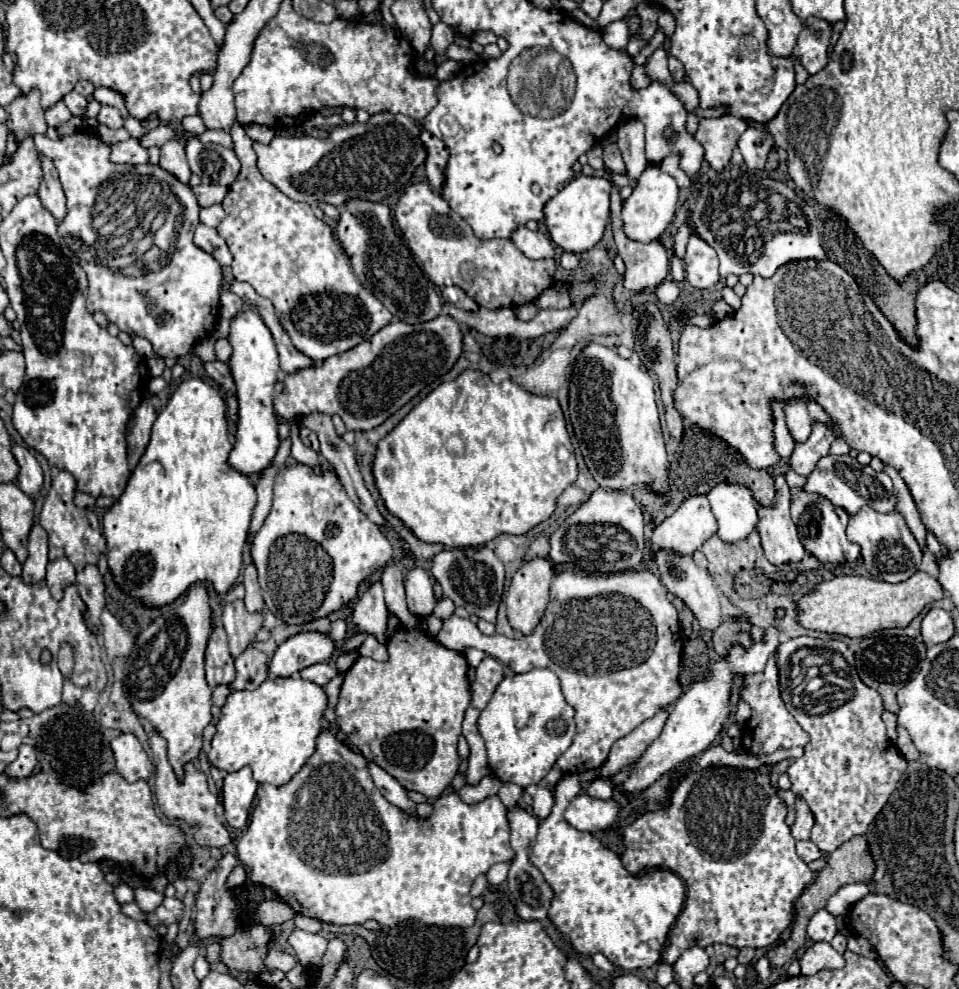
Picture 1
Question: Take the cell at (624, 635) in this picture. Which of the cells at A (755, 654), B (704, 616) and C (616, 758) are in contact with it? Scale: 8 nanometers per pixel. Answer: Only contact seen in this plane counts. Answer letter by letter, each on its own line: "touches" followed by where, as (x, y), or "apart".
A: touches (676, 699)
B: touches (661, 582)
C: touches (628, 733)

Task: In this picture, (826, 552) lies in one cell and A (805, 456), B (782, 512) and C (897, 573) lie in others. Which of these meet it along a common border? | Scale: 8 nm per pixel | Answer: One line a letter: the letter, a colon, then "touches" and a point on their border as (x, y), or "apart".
A: touches (796, 473)
B: touches (791, 516)
C: touches (851, 541)

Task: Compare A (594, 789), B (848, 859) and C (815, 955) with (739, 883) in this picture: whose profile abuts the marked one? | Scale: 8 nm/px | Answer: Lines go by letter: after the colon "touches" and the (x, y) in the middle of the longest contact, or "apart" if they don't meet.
A: apart
B: touches (797, 900)
C: apart

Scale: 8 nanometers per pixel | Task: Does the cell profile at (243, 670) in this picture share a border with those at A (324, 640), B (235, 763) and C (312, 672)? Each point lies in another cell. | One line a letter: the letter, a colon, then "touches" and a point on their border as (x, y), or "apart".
A: touches (268, 667)
B: touches (250, 689)
C: apart

